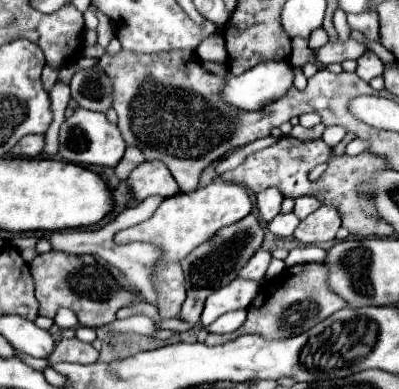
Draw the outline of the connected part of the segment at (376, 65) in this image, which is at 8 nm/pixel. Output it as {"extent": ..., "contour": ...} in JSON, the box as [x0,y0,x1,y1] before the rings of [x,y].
{"extent":[355,51,383,81],"contour":[[[365,51],[359,59],[357,59],[357,69],[355,73],[363,79],[363,81],[371,81],[373,77],[383,73],[383,63],[381,59],[373,53],[373,51]]]}

